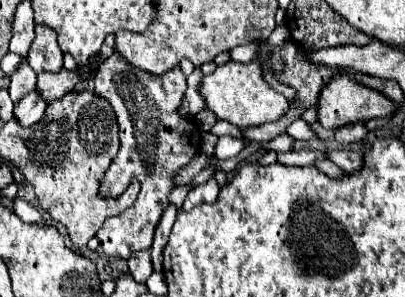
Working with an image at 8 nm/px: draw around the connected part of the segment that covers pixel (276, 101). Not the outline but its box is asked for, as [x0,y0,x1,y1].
[199,61,289,129]

